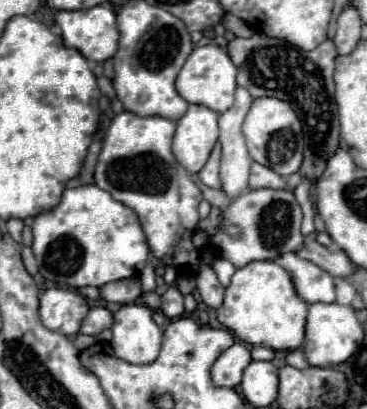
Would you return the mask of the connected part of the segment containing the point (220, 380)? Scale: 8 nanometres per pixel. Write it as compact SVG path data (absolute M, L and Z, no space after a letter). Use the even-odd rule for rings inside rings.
M245 343L231 345L211 367L211 377L215 385L223 387L237 387L241 383L245 367L251 363L251 353Z

